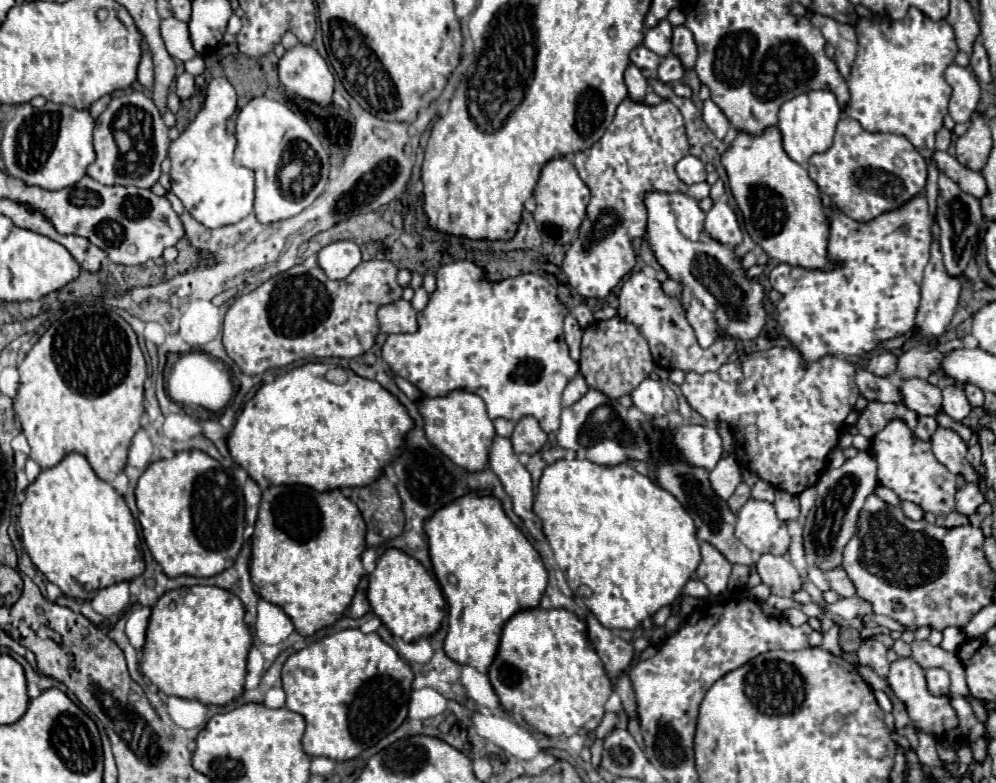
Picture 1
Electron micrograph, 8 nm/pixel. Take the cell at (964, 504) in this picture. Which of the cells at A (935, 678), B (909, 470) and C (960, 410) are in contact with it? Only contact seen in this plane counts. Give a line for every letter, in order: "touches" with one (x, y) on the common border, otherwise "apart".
A: apart
B: touches (954, 497)
C: apart

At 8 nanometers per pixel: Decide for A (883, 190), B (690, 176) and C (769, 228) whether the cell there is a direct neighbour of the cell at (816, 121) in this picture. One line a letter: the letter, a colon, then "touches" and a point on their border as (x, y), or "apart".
A: touches (829, 146)
B: apart
C: touches (785, 150)

